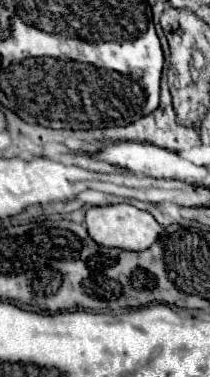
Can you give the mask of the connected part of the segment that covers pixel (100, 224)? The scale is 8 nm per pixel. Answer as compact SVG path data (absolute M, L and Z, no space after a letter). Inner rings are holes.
M106 204L94 206L86 212L86 226L90 238L106 248L124 248L124 250L146 250L165 234L165 229L154 220L150 212L138 210L132 204Z

